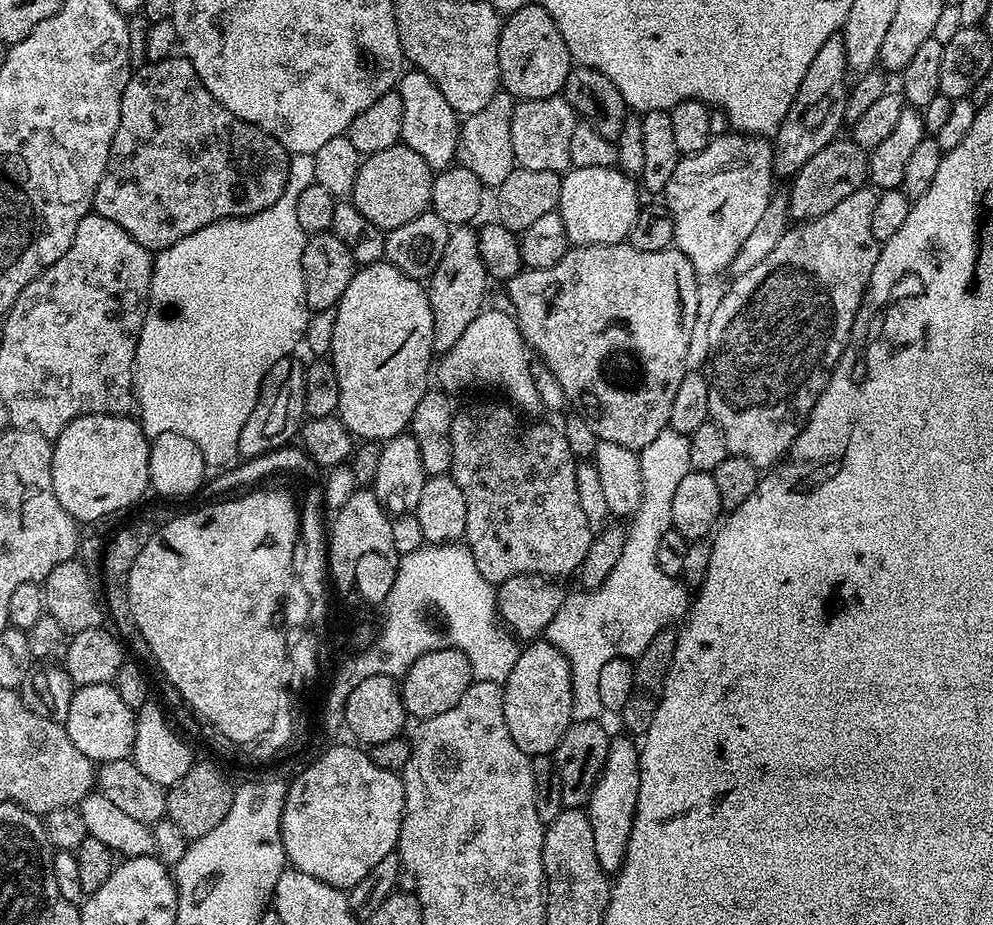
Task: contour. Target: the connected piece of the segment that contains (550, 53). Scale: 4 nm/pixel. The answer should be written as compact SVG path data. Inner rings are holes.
M530 2L501 23L498 66L503 91L510 93L517 101L537 100L563 93L574 61L556 19L539 2Z

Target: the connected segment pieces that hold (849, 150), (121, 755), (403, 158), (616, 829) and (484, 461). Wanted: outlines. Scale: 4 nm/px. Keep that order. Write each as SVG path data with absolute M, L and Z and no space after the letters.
M850 138L831 140L791 181L792 192L788 199L788 214L793 221L813 220L838 206L842 198L850 198L854 190L865 187L869 183L868 162L870 156L865 148L858 146Z
M86 684L77 687L72 693L69 716L66 721L68 737L83 756L93 762L105 760L127 760L132 755L132 747L136 741L136 712L126 702L122 702L122 694L112 684Z
M401 142L390 146L390 150L378 150L378 154L363 157L358 170L358 178L350 193L350 199L358 210L362 210L362 214L366 214L366 218L370 218L370 222L374 222L374 226L378 226L382 230L406 226L406 222L410 222L421 216L423 212L429 211L432 202L433 175L433 168L425 162L422 154L410 150L407 144Z
M613 739L608 746L608 757L604 763L604 768L592 787L592 794L588 797L586 811L590 818L590 826L594 830L594 850L598 854L598 862L602 870L609 874L615 874L620 871L624 865L624 855L628 839L632 833L632 823L636 813L636 803L638 802L638 786L640 785L640 757L638 755L637 745L632 745L628 740Z
M503 402L504 404L472 404L469 408L460 408L456 413L456 417L452 420L452 426L450 428L450 436L452 442L452 466L450 469L450 475L452 479L458 482L458 486L462 490L462 498L466 498L466 530L464 536L466 537L467 547L472 550L472 557L474 558L478 570L482 573L486 579L493 582L503 582L514 578L515 576L527 576L529 574L539 574L549 578L560 578L556 576L568 576L577 571L587 558L587 552L591 548L592 541L594 539L594 532L588 527L586 514L583 513L582 505L578 496L578 481L576 479L576 465L578 463L577 457L572 457L572 452L568 449L568 440L559 432L556 428L551 428L548 424L524 424L525 417L521 415L519 411L511 403Z

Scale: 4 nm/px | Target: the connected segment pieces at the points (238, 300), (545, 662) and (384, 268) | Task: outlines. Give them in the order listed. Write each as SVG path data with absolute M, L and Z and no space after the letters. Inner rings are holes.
M293 155L288 161L288 187L266 210L262 210L256 216L245 216L239 220L219 220L216 224L206 226L178 242L174 246L164 249L155 257L152 265L152 289L148 295L148 313L144 319L144 324L140 328L140 341L136 347L136 399L138 401L138 419L145 436L155 438L173 432L182 434L182 438L190 438L194 446L200 448L205 461L209 465L220 464L224 466L237 455L236 447L238 438L242 434L242 426L246 426L246 418L250 418L250 410L260 397L260 387L270 374L270 366L278 362L283 356L292 356L296 347L301 347L304 331L308 325L310 309L304 300L304 271L302 270L302 254L304 253L304 242L306 234L302 226L298 226L298 210L296 209L296 199L306 186L314 183L315 155L297 156Z
M540 638L529 644L532 645L521 651L510 674L503 680L502 687L506 727L510 729L510 738L514 738L514 746L518 746L518 750L522 750L531 758L555 753L562 734L566 734L566 730L574 722L574 717L572 714L572 668L568 664L568 659L553 644L549 644L547 639Z
M366 264L352 275L350 286L346 286L346 294L342 294L335 310L334 342L330 359L338 374L340 421L348 427L353 437L364 442L383 442L401 435L411 425L414 409L418 402L422 402L422 394L430 391L428 376L430 380L434 353L432 311L425 285L419 280L411 280L393 264Z

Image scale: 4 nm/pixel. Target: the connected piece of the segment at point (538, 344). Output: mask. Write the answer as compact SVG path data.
M621 242L618 244L586 244L583 246L569 247L568 252L558 262L549 268L529 268L522 270L514 279L507 281L508 296L516 307L514 319L520 326L520 333L524 336L525 345L530 346L533 353L536 352L544 359L543 364L558 378L564 390L565 397L572 400L588 415L596 440L606 442L618 442L618 446L642 449L650 446L662 430L669 427L668 419L670 410L674 406L674 394L678 394L678 386L682 386L684 373L689 371L686 362L686 350L690 346L688 337L694 330L694 318L698 314L698 294L700 284L694 266L675 247L663 248L660 252L647 252L646 250L634 250L631 244Z

